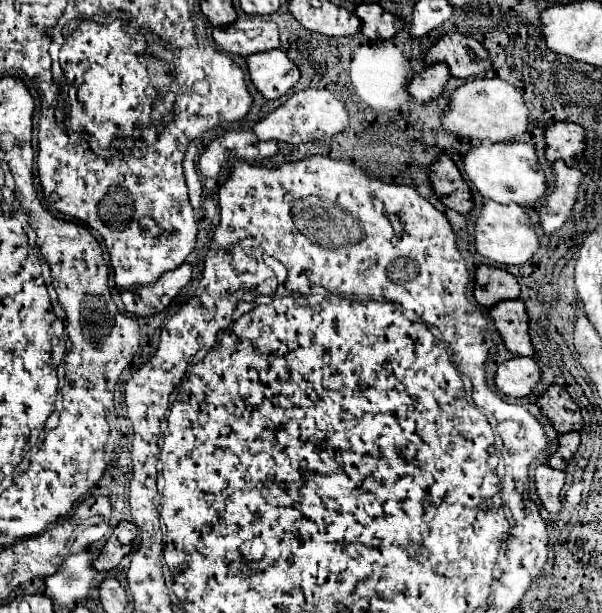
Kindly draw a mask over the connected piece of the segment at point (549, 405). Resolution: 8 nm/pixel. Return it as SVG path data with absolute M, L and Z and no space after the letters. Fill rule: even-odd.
M551 385L549 391L545 391L537 403L557 429L557 433L569 433L569 431L581 431L583 429L583 415L579 405L569 397L569 393L559 387Z

